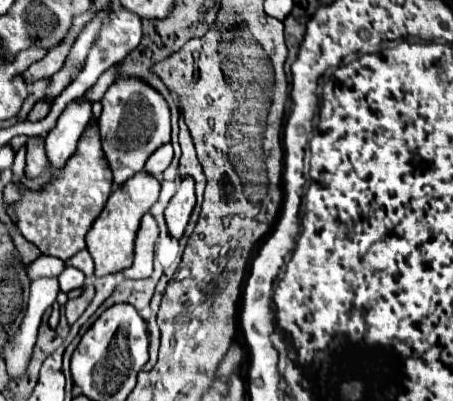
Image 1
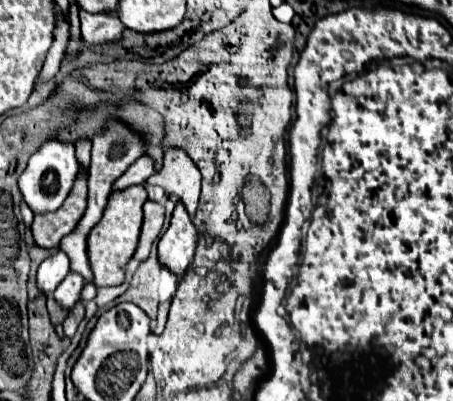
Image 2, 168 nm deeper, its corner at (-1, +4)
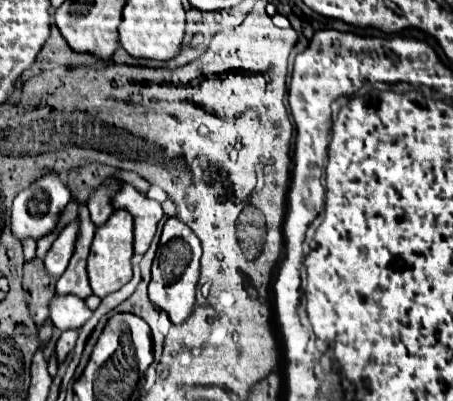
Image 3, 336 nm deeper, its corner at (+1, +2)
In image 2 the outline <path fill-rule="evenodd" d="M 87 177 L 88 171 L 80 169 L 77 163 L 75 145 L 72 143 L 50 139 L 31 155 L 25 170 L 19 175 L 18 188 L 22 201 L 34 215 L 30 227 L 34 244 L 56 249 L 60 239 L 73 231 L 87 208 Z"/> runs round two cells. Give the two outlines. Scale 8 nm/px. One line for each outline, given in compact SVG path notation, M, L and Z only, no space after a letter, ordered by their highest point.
M50 139L31 155L25 170L19 175L18 188L22 194L22 201L29 206L33 215L54 213L71 193L79 172L75 145Z
M80 169L71 193L57 211L34 215L30 227L34 244L41 248L56 249L60 239L73 231L87 208L87 177L88 171Z

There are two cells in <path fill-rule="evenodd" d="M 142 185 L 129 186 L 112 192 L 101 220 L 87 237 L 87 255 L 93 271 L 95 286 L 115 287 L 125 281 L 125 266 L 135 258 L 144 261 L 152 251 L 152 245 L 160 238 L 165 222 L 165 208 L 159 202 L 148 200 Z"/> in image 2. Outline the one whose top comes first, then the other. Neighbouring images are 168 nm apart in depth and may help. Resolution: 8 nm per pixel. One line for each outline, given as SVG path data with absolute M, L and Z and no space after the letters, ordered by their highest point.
M142 185L129 186L112 192L101 220L87 237L87 255L93 271L95 286L115 287L125 281L125 266L137 249L143 218L143 204L148 193Z
M147 200L143 204L143 218L141 225L141 233L133 258L144 261L152 251L152 245L160 238L161 228L165 222L165 208L159 202Z

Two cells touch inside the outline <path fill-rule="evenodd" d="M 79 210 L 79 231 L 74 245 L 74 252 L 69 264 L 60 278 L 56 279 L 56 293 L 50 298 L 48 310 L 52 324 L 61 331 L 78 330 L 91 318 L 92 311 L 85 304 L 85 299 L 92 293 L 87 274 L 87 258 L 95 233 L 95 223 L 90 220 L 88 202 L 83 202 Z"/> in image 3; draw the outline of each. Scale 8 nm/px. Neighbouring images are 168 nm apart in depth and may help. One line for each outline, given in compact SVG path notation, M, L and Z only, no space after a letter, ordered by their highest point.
M83 202L79 210L79 231L74 252L60 278L56 279L57 295L77 295L82 300L92 293L87 274L87 258L95 233L95 223L90 220L88 202Z
M57 295L50 298L48 310L52 324L61 331L78 330L91 318L92 311L77 295Z

